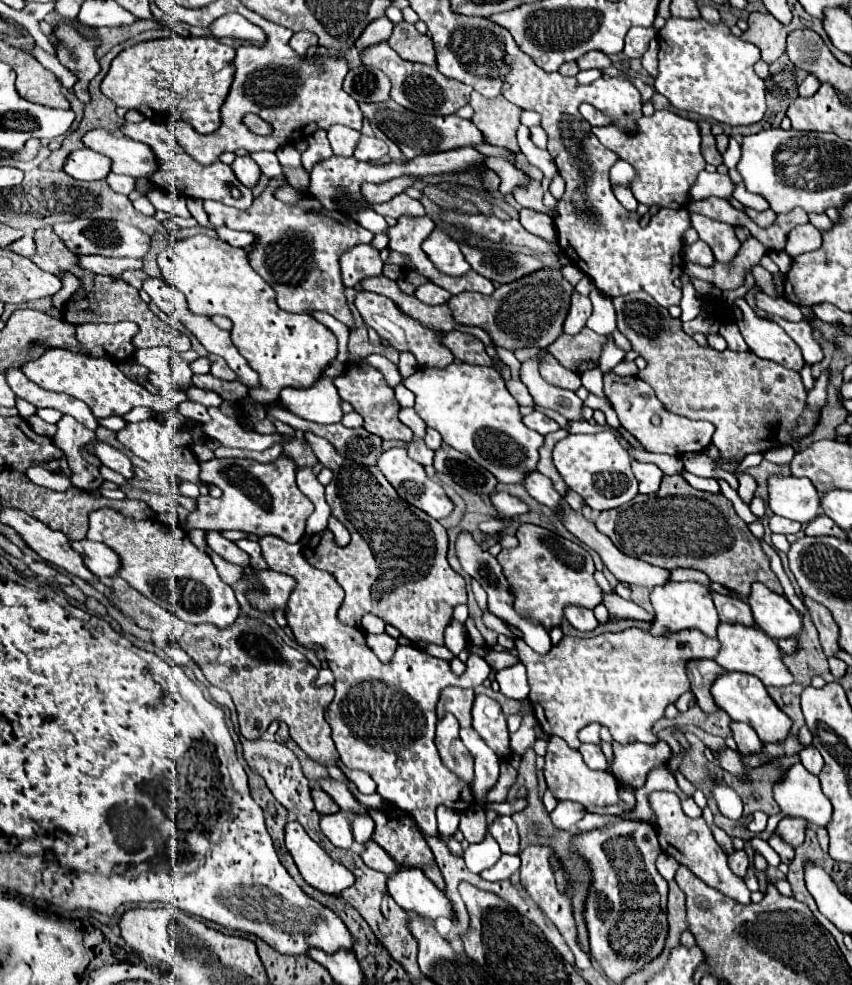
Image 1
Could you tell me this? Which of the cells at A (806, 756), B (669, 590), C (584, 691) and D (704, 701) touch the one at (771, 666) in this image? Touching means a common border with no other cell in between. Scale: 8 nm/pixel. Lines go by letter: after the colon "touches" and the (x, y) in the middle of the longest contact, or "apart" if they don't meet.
A: apart
B: touches (716, 629)
C: touches (718, 648)
D: touches (719, 665)

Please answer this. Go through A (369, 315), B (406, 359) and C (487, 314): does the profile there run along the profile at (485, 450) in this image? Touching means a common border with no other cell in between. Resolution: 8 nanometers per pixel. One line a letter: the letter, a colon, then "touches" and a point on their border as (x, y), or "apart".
A: touches (436, 366)
B: touches (411, 374)
C: apart

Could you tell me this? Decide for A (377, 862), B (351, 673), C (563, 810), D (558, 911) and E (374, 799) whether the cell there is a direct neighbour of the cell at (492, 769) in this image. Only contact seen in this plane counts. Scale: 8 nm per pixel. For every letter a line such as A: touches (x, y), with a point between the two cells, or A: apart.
A: apart
B: touches (472, 793)
C: apart
D: apart
E: apart

